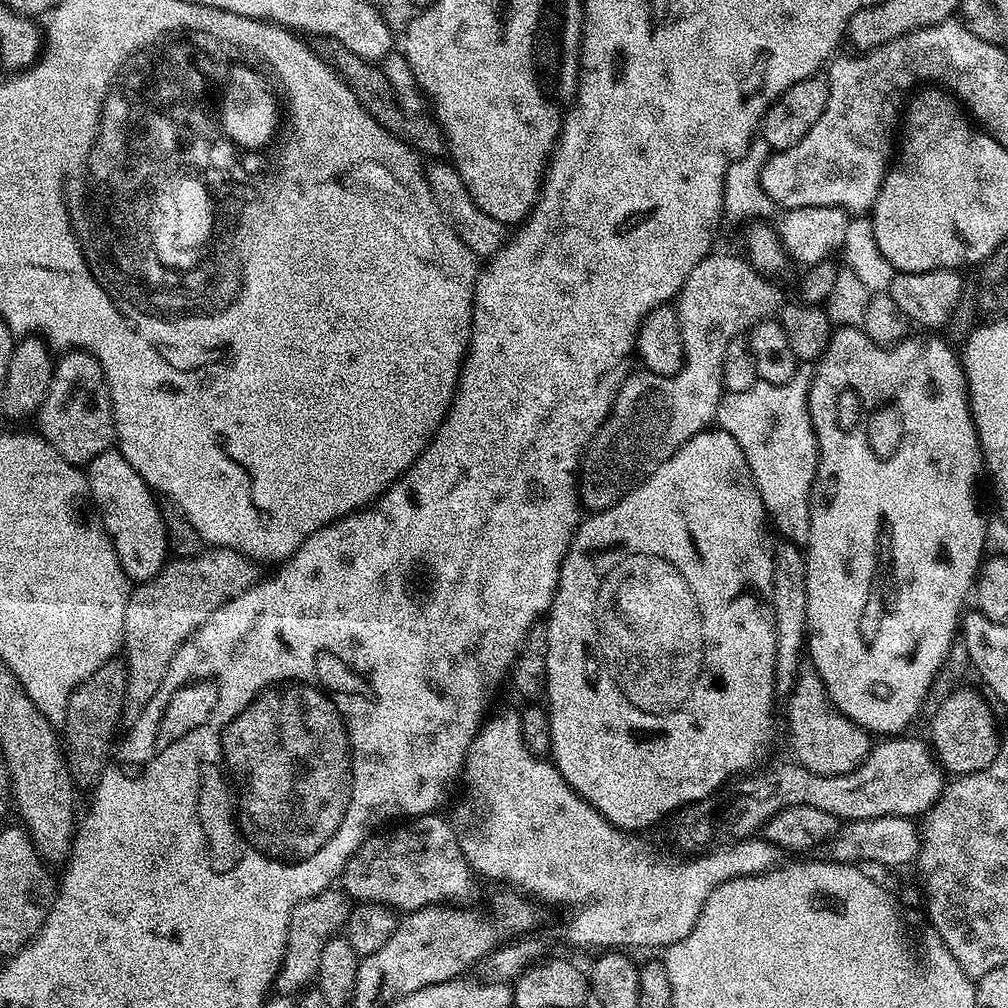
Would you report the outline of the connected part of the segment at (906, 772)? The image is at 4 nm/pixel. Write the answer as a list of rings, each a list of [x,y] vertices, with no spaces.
[[[900,734],[873,743],[868,757],[854,770],[834,776],[814,774],[801,764],[789,762],[769,772],[757,771],[752,774],[757,776],[749,775],[729,782],[714,799],[699,800],[683,809],[684,821],[677,826],[672,840],[684,854],[699,854],[725,842],[750,840],[766,822],[770,822],[770,818],[774,818],[774,814],[794,806],[814,806],[814,810],[826,810],[826,814],[840,822],[887,816],[923,817],[944,792],[946,776],[925,741],[923,744],[920,740],[907,740],[906,737]]]

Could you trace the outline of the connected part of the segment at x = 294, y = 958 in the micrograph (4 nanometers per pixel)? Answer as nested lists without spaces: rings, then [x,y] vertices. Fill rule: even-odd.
[[[336,886],[314,894],[314,898],[306,898],[306,902],[294,906],[294,914],[290,918],[288,927],[284,960],[280,964],[280,973],[276,976],[274,985],[277,993],[294,994],[299,991],[298,988],[303,989],[315,981],[318,962],[322,958],[322,948],[326,946],[331,936],[345,931],[353,907],[353,901],[348,893]]]

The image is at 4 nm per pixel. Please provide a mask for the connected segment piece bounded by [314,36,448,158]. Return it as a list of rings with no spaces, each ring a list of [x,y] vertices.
[[[325,36],[315,41],[314,51],[343,78],[346,86],[350,86],[350,90],[354,90],[354,98],[362,102],[362,106],[372,115],[374,122],[382,125],[384,130],[395,136],[400,143],[407,144],[413,153],[423,154],[425,157],[428,155],[428,158],[440,158],[447,153],[448,140],[444,137],[444,131],[439,124],[431,115],[406,114],[406,110],[398,106],[398,98],[394,98],[394,90],[390,90],[390,82],[386,82],[386,74],[379,63],[358,58],[354,50],[346,50],[342,42]]]

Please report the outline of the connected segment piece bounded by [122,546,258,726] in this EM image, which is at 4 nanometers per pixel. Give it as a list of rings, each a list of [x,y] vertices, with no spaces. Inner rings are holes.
[[[209,547],[196,556],[181,556],[169,559],[158,575],[139,581],[129,591],[124,623],[123,659],[128,669],[126,702],[124,703],[125,725],[131,726],[146,710],[150,698],[158,694],[166,670],[174,654],[192,636],[196,629],[214,614],[227,600],[242,594],[258,579],[257,561],[229,548]]]

